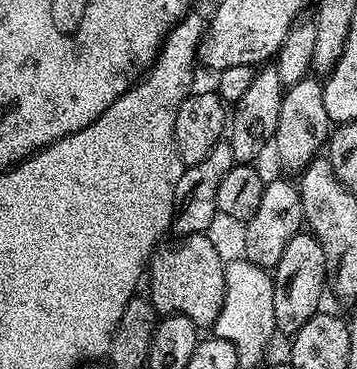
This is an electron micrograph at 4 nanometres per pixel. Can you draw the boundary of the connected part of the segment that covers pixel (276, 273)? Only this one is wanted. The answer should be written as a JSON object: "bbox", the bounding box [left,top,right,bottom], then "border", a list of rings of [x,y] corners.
{"bbox":[271,230,326,334],"border":[[[307,230],[297,232],[290,242],[286,242],[286,250],[282,250],[282,258],[278,258],[275,268],[271,269],[274,288],[274,322],[276,332],[295,334],[310,322],[315,312],[321,311],[320,299],[326,292],[326,258],[322,254],[322,246],[318,238]]]}

